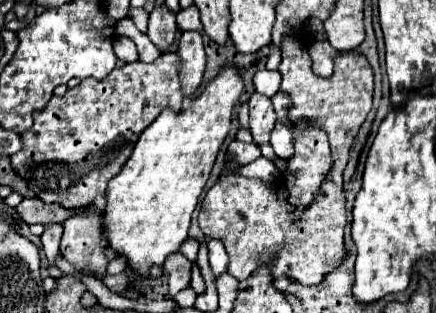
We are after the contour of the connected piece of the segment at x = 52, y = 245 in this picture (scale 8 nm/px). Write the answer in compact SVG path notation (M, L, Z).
M53 224L53 226L45 226L45 232L41 234L41 244L45 250L45 256L49 260L51 266L55 266L55 258L59 254L59 240L63 234L63 224Z

